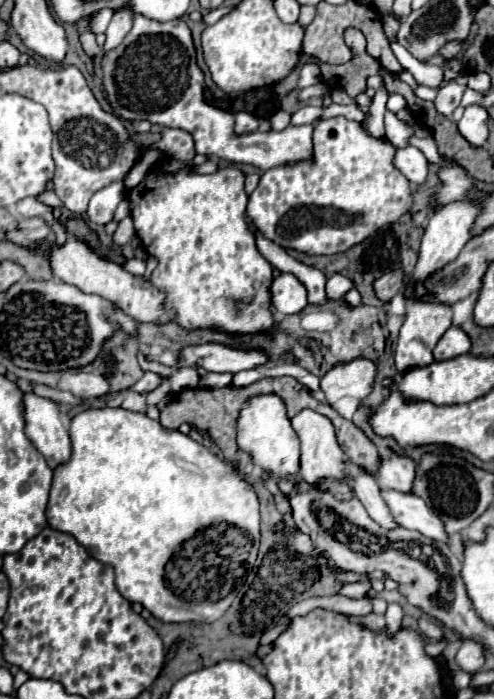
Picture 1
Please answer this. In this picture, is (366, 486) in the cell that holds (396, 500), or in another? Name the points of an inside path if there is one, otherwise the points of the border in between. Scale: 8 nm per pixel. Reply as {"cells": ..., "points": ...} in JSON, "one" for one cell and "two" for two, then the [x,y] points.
{"cells":"two","points":[[383,490],[383,502],[386,502],[387,508],[390,510],[391,513],[391,518],[394,518],[395,522],[398,523],[399,526]]}

